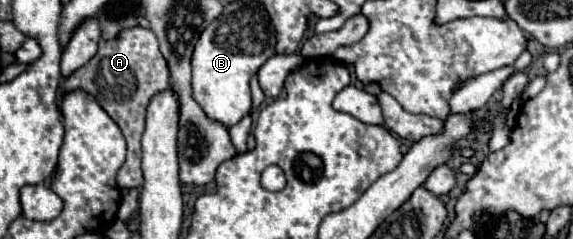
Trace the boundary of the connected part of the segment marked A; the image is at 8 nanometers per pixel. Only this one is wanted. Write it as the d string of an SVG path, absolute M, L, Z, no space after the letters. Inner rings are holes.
M132 27L122 29L114 39L102 41L98 53L78 71L74 71L62 83L62 95L72 91L86 91L92 95L98 105L114 119L114 123L122 129L128 141L128 157L126 163L118 171L118 187L120 189L134 189L144 183L142 177L142 151L140 151L140 137L144 133L144 117L146 117L146 103L150 95L162 91L170 85L170 71L168 63L158 49L158 39L152 29Z

